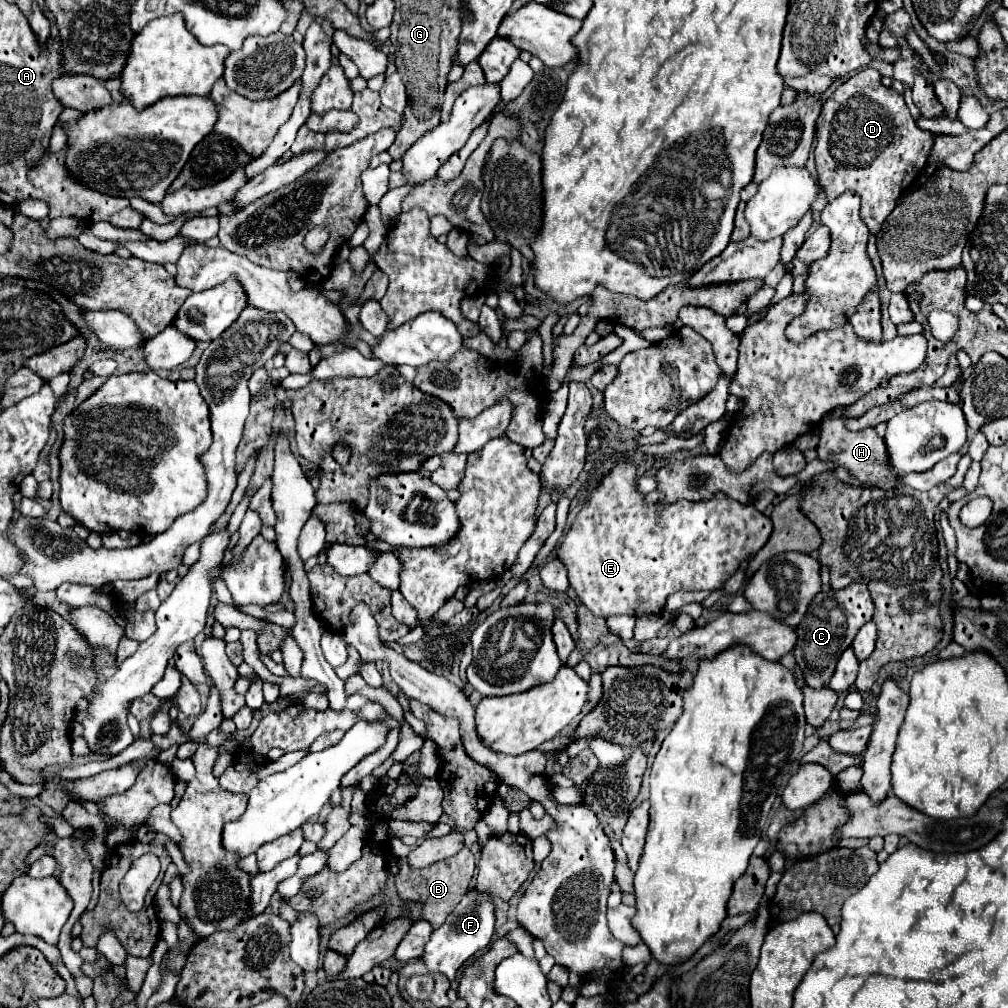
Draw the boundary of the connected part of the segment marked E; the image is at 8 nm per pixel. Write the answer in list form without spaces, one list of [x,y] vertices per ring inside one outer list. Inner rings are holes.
[[[619,463],[603,481],[599,487],[595,487],[589,495],[589,501],[585,503],[585,507],[579,511],[575,523],[571,525],[571,529],[565,533],[563,537],[563,543],[559,545],[557,549],[557,555],[559,559],[567,565],[567,571],[569,571],[569,583],[573,585],[577,597],[581,599],[581,603],[587,605],[587,609],[597,615],[597,617],[609,617],[609,615],[619,615],[619,613],[625,613],[625,615],[643,615],[643,613],[659,613],[663,611],[665,607],[665,599],[669,593],[675,593],[675,591],[699,591],[699,589],[707,589],[707,591],[715,591],[723,585],[725,579],[729,579],[737,569],[739,565],[749,557],[749,555],[755,555],[765,543],[767,543],[767,537],[771,537],[771,531],[773,531],[773,523],[767,515],[763,515],[761,511],[757,511],[753,505],[743,505],[743,503],[735,503],[735,499],[727,499],[727,495],[713,495],[711,499],[705,499],[703,503],[687,503],[687,501],[677,501],[675,505],[663,509],[663,513],[659,515],[657,513],[657,507],[655,505],[645,505],[643,499],[639,501],[639,495],[637,493],[637,479],[635,479],[635,467],[631,463]]]

